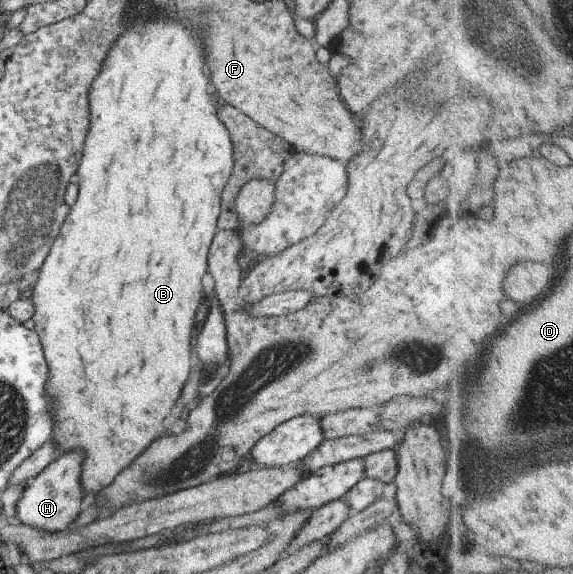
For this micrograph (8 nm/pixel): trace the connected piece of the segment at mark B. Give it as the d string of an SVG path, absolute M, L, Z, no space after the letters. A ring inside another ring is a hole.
M132 16L126 22L130 24L122 29L122 36L116 40L116 46L108 54L108 62L104 62L100 74L90 84L90 128L82 146L82 162L78 168L78 198L70 206L70 212L60 226L58 238L44 264L39 268L37 278L31 281L29 296L33 313L30 320L36 336L40 338L40 346L44 352L48 378L46 378L46 396L52 404L52 440L61 452L82 452L82 470L80 470L80 486L83 492L98 494L104 486L108 486L114 476L124 470L144 448L150 446L156 438L164 434L162 420L170 414L180 388L188 376L190 364L190 336L194 326L194 314L202 300L202 276L206 272L206 252L212 236L216 234L216 216L220 208L222 187L233 167L233 148L228 140L227 130L216 120L216 112L208 94L208 78L202 72L204 60L202 50L196 46L194 38L172 18L156 16L142 18L136 16L132 24Z

